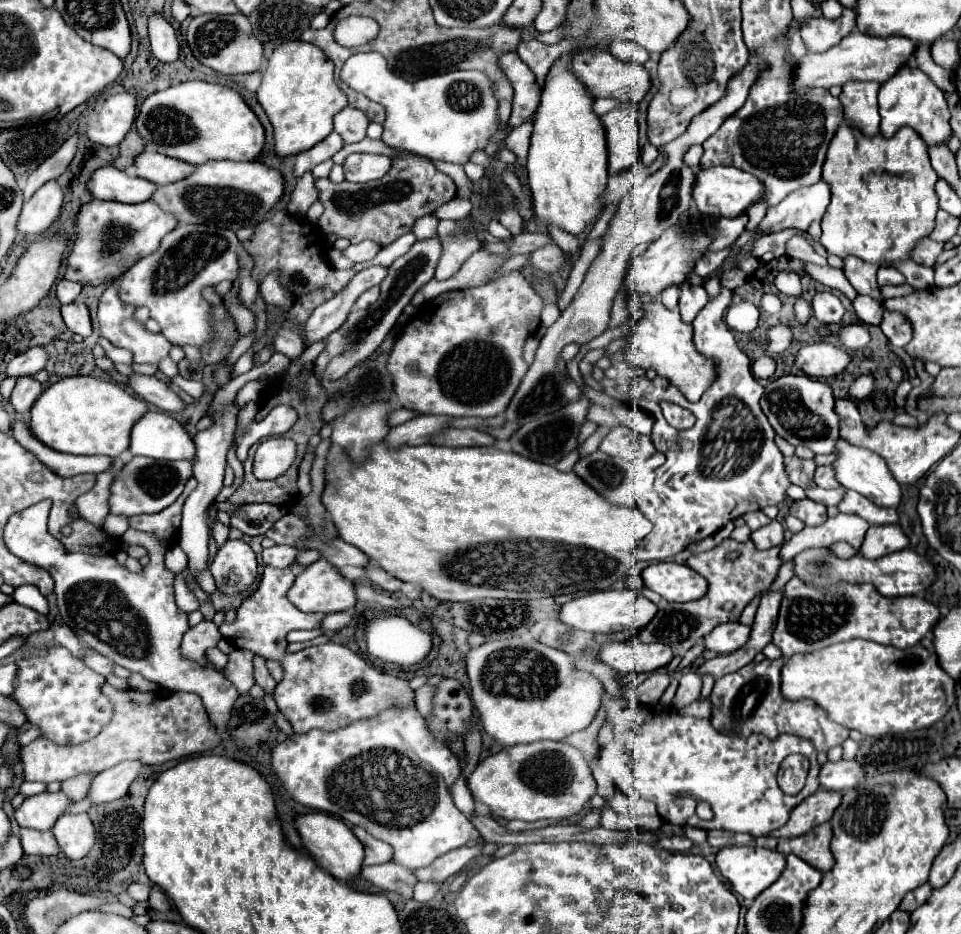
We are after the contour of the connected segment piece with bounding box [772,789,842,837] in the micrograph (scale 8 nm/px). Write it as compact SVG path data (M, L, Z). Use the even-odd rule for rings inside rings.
M818 789L814 795L804 799L792 813L784 827L776 829L772 837L798 837L808 833L812 827L830 821L832 813L842 801L842 793Z

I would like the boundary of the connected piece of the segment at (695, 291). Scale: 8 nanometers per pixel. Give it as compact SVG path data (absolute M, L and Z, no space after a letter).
M682 285L678 309L680 309L680 317L684 323L692 323L706 303L708 303L708 295L706 295L704 287Z

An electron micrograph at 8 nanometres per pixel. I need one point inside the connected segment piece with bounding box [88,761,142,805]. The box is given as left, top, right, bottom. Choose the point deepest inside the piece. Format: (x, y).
(112, 784)

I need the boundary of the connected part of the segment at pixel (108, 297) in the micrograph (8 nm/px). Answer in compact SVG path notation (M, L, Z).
M118 279L102 293L100 297L100 307L98 307L98 325L100 325L100 335L104 339L108 339L112 345L116 347L122 347L122 349L128 349L132 351L134 355L134 363L150 363L150 365L158 365L160 359L168 357L172 345L168 343L168 339L164 339L162 333L148 333L144 329L142 323L136 323L132 319L132 313L134 313L134 307L128 307L124 303L120 303L118 299L118 291L116 291L116 283Z

